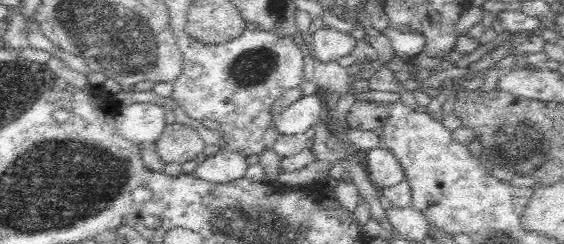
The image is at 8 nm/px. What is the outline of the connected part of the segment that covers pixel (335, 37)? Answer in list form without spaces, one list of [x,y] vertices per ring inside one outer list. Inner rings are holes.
[[[323,27],[313,33],[312,62],[338,62],[354,50],[357,40],[349,32]]]

